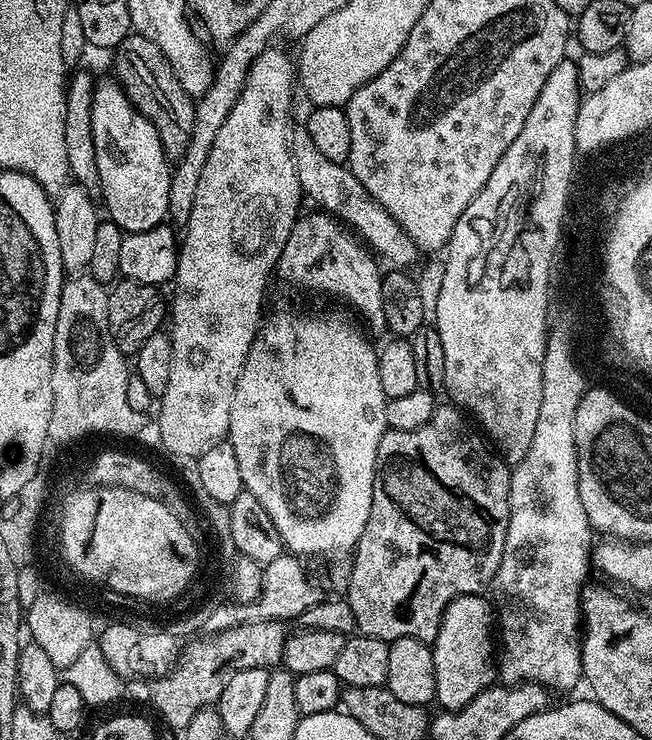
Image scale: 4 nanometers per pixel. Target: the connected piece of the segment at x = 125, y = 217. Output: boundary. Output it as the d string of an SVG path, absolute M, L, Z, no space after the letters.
M115 79L100 80L96 88L92 92L92 113L90 114L90 122L92 123L92 133L94 134L94 154L98 158L98 178L100 186L98 189L99 195L104 195L104 204L108 207L107 219L112 221L121 229L124 234L130 232L145 232L151 228L157 228L160 224L168 220L168 195L170 194L170 182L172 181L172 168L162 142L158 138L158 130L147 120L139 110L130 102L130 98L125 94L123 88Z

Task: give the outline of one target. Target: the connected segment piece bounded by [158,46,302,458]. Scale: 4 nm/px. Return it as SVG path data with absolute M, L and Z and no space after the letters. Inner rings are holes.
M270 46L263 54L261 54L254 63L252 63L252 69L248 72L248 77L244 83L244 88L240 92L240 97L236 100L236 104L230 110L230 114L226 118L226 122L222 122L222 130L218 130L218 138L214 138L214 146L210 146L210 154L206 158L206 166L202 166L202 178L198 178L198 191L194 193L194 210L190 210L190 218L188 219L186 227L182 232L182 243L179 245L180 257L178 258L178 266L176 267L176 279L174 281L174 287L176 287L176 293L173 294L172 300L170 296L170 324L172 320L172 328L170 327L170 335L172 338L172 365L170 366L170 383L166 385L166 390L158 398L158 412L160 408L160 440L164 443L164 448L168 452L173 452L176 456L192 456L191 458L199 458L199 456L206 450L210 450L210 446L214 446L218 442L228 439L228 431L230 430L230 402L234 402L234 390L236 389L236 383L240 377L240 371L242 366L246 362L246 354L251 350L252 344L256 341L258 335L258 329L262 323L262 316L260 317L260 311L264 308L264 291L268 288L268 279L274 276L277 271L280 255L282 250L286 246L286 238L290 238L290 230L295 226L298 217L301 215L302 209L300 209L300 200L302 201L302 193L300 190L300 183L298 182L298 174L296 173L296 167L294 166L294 158L292 157L292 150L290 147L290 127L288 128L288 111L292 108L292 84L294 88L294 81L298 76L298 68L292 60L283 52L282 49L276 48L280 46Z

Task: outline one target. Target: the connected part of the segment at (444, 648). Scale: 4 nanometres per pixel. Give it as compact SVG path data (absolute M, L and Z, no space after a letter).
M476 593L474 595L460 595L452 600L443 614L439 632L432 641L432 656L435 658L436 700L438 704L441 704L439 707L443 711L454 711L466 707L472 699L495 681L496 658L494 648L492 652L492 640L494 644L493 628L496 624L496 611L493 603L485 598L485 595Z

